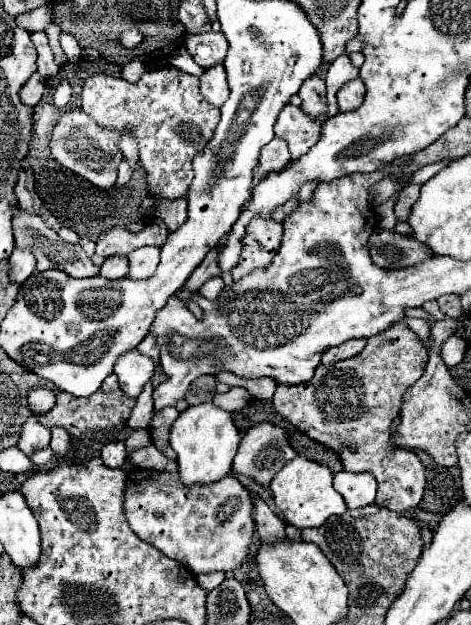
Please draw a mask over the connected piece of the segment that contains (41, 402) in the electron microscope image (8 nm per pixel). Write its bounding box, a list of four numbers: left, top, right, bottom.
[29,388,55,414]

